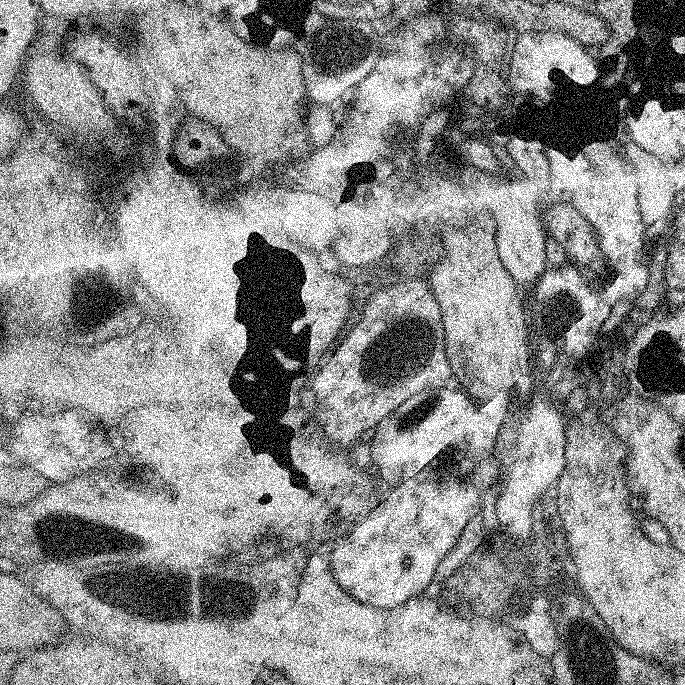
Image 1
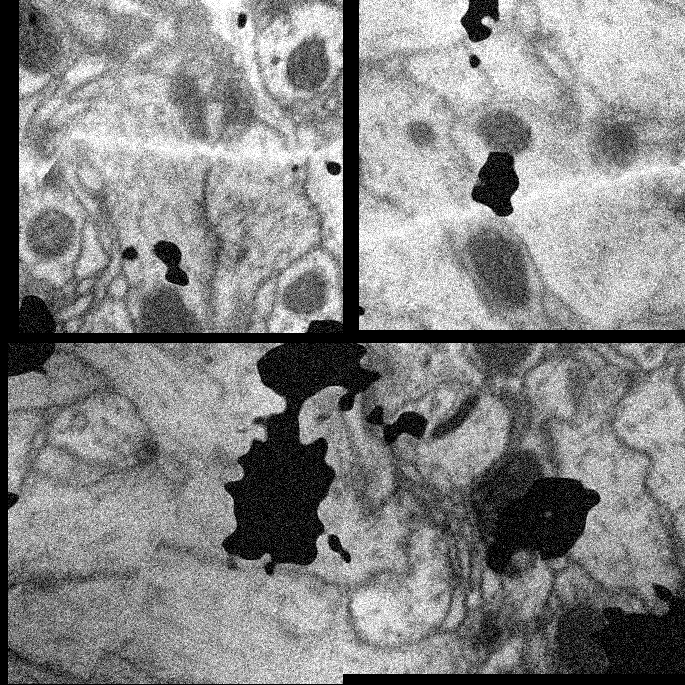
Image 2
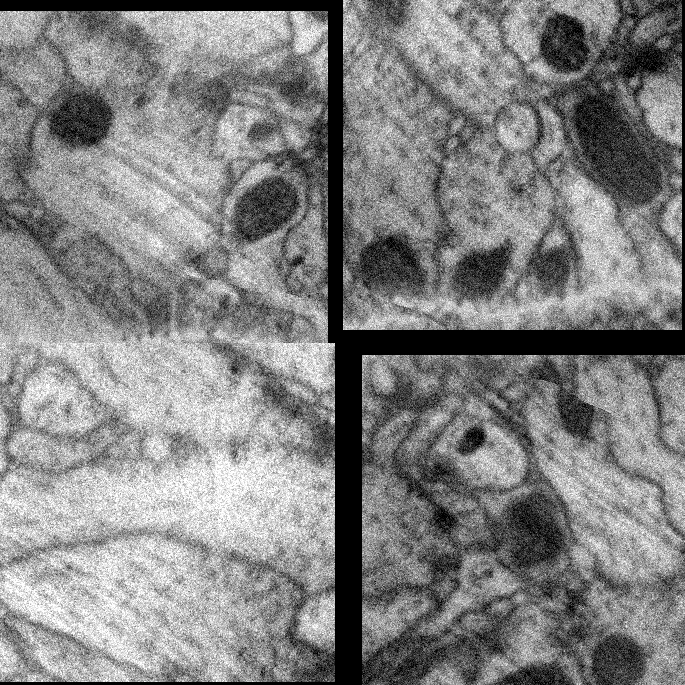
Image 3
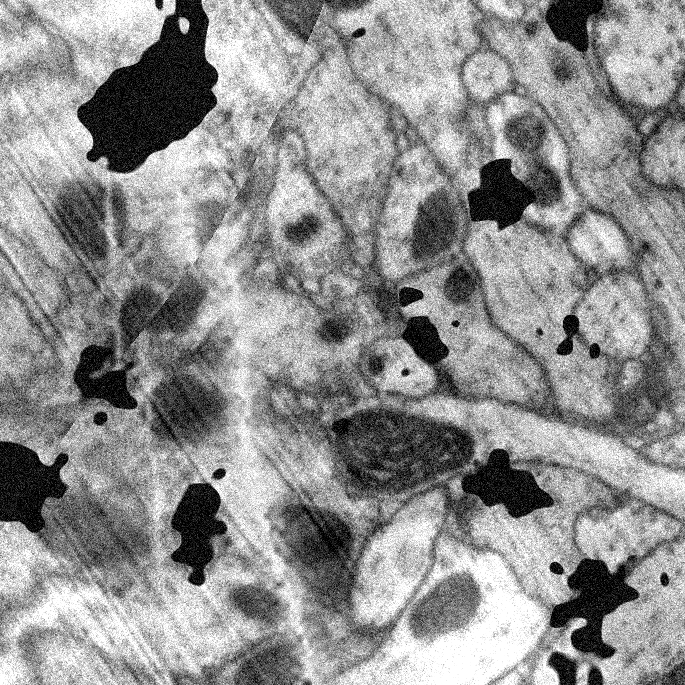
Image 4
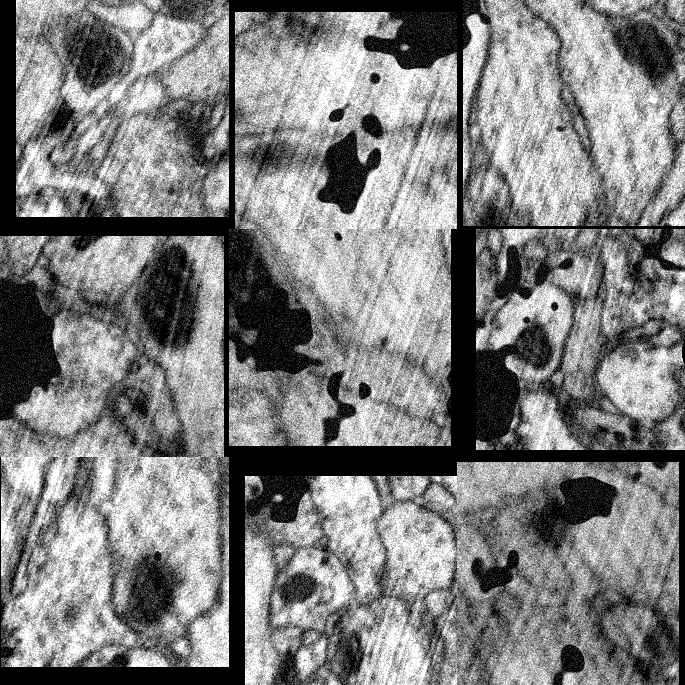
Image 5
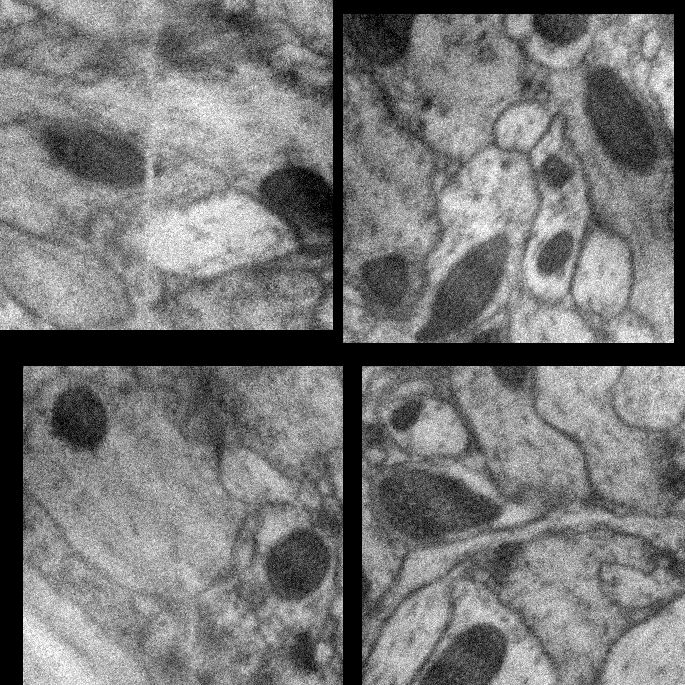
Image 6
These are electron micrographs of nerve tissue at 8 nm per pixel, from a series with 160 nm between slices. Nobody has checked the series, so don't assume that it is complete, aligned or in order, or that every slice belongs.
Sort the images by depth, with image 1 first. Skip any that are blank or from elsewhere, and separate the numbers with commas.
1, 5, 2, 3, 6, 4

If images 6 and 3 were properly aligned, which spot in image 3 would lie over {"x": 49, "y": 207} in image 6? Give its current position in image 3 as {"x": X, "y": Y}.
{"x": 131, "y": 619}

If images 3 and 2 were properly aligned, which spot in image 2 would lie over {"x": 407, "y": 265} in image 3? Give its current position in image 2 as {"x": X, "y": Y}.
{"x": 172, "y": 292}

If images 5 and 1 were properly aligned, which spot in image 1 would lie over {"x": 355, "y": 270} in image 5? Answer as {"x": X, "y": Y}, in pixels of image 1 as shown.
{"x": 187, "y": 261}

